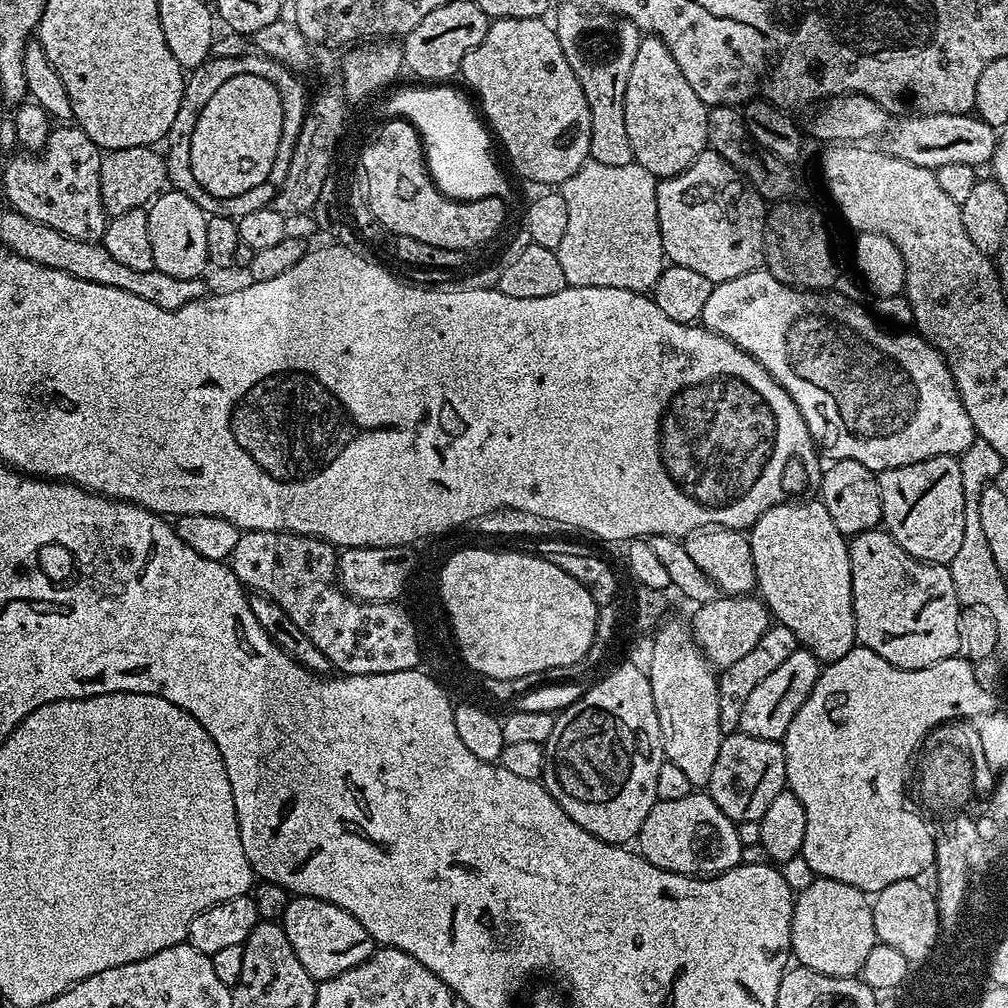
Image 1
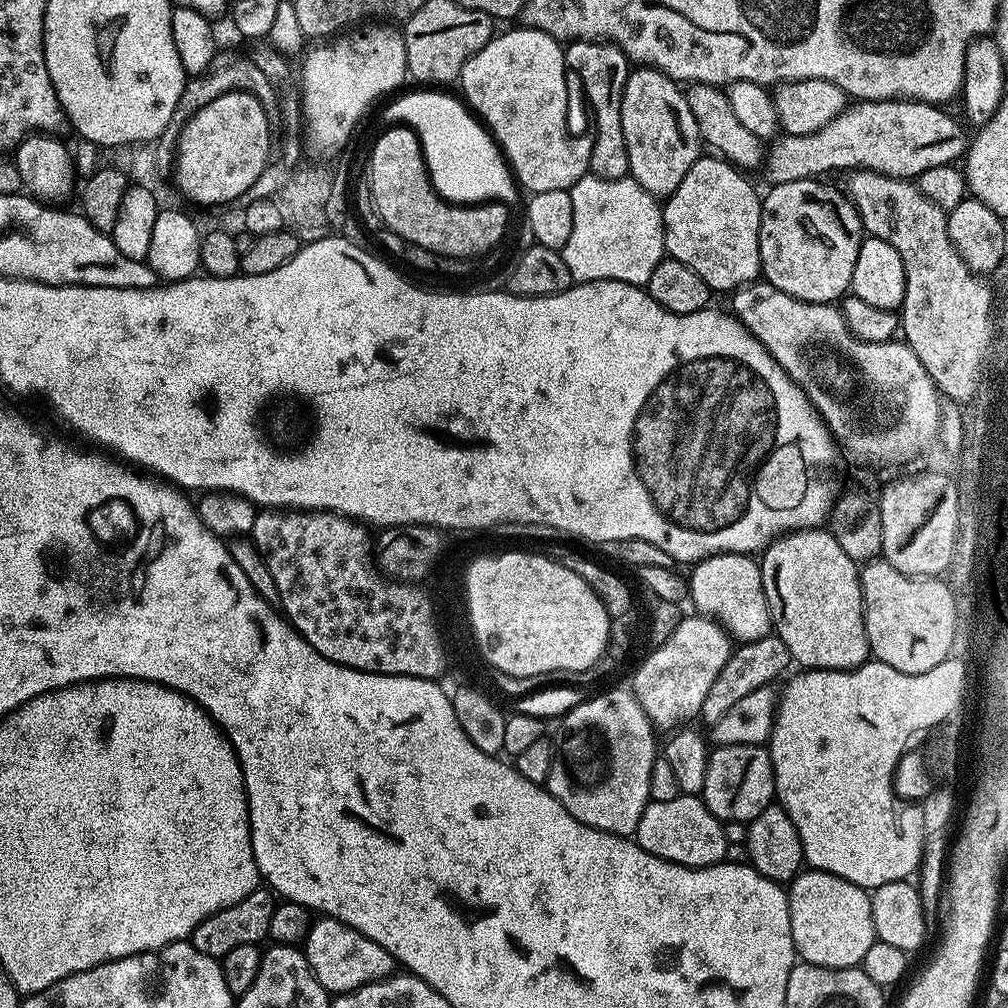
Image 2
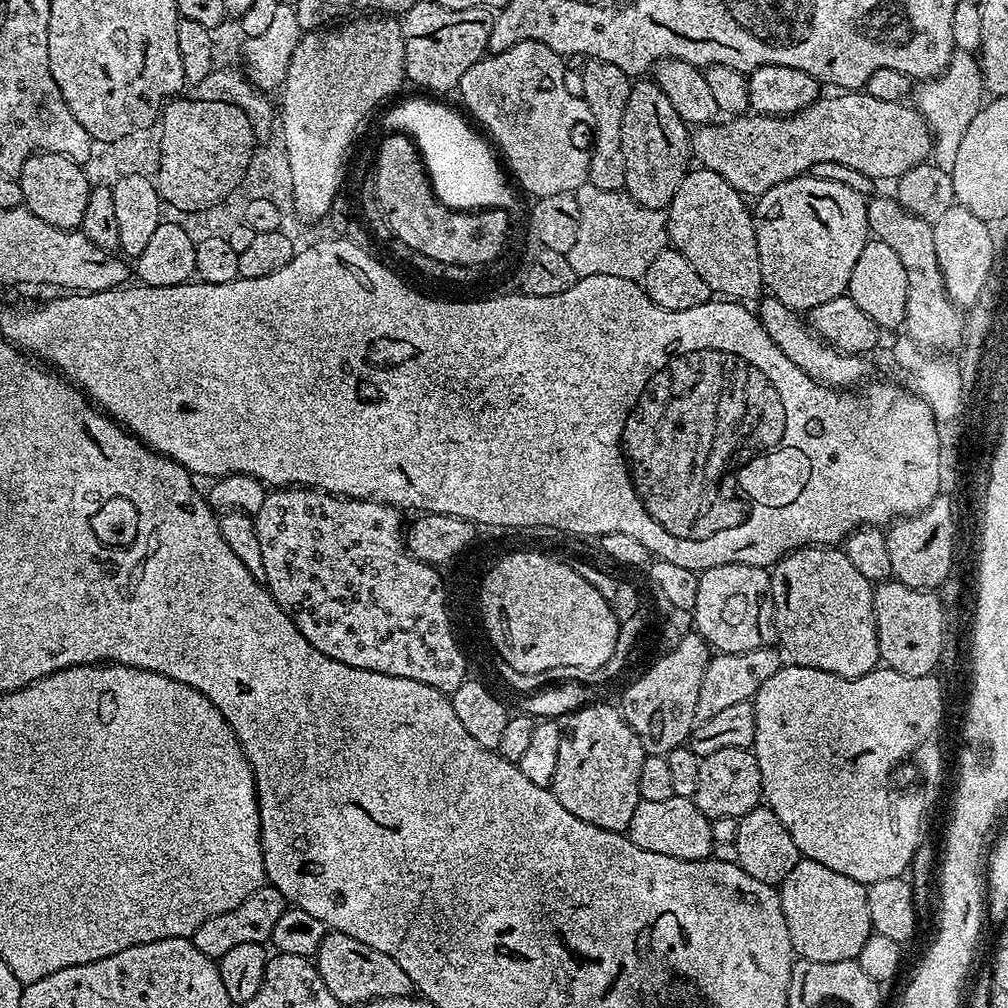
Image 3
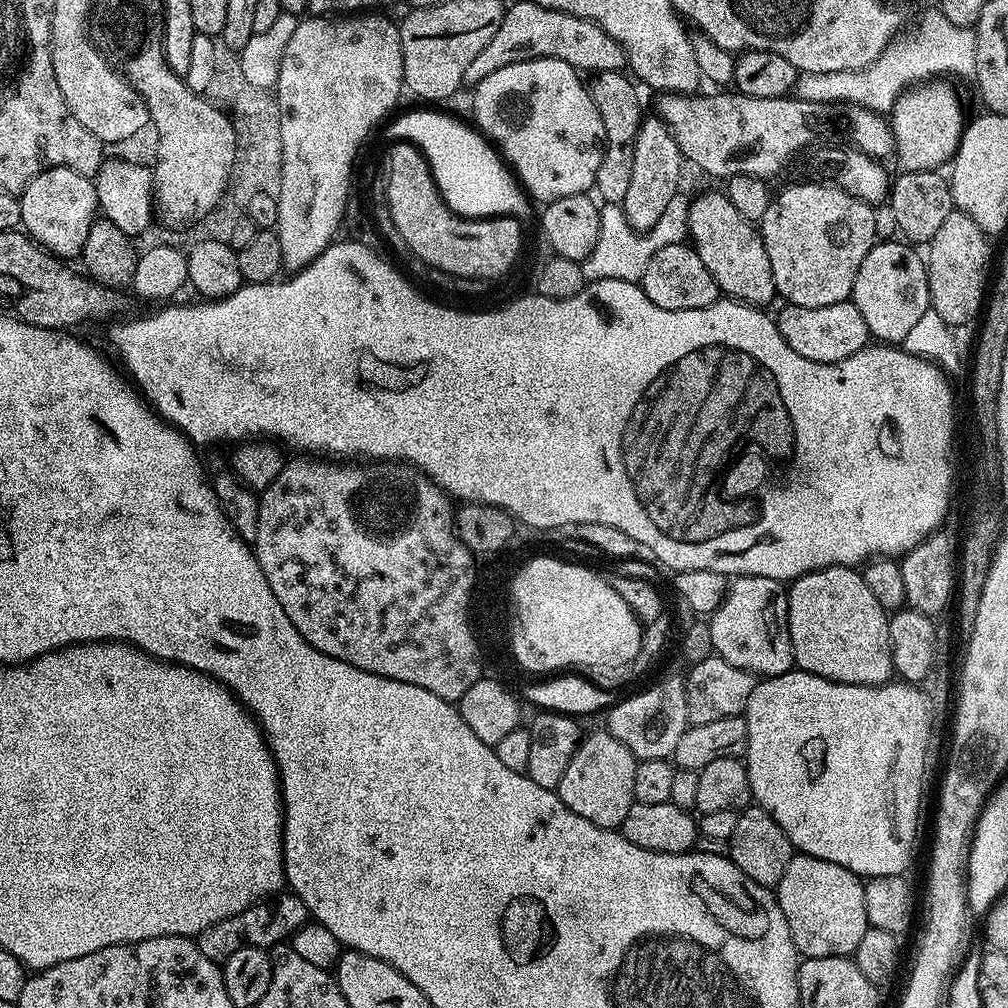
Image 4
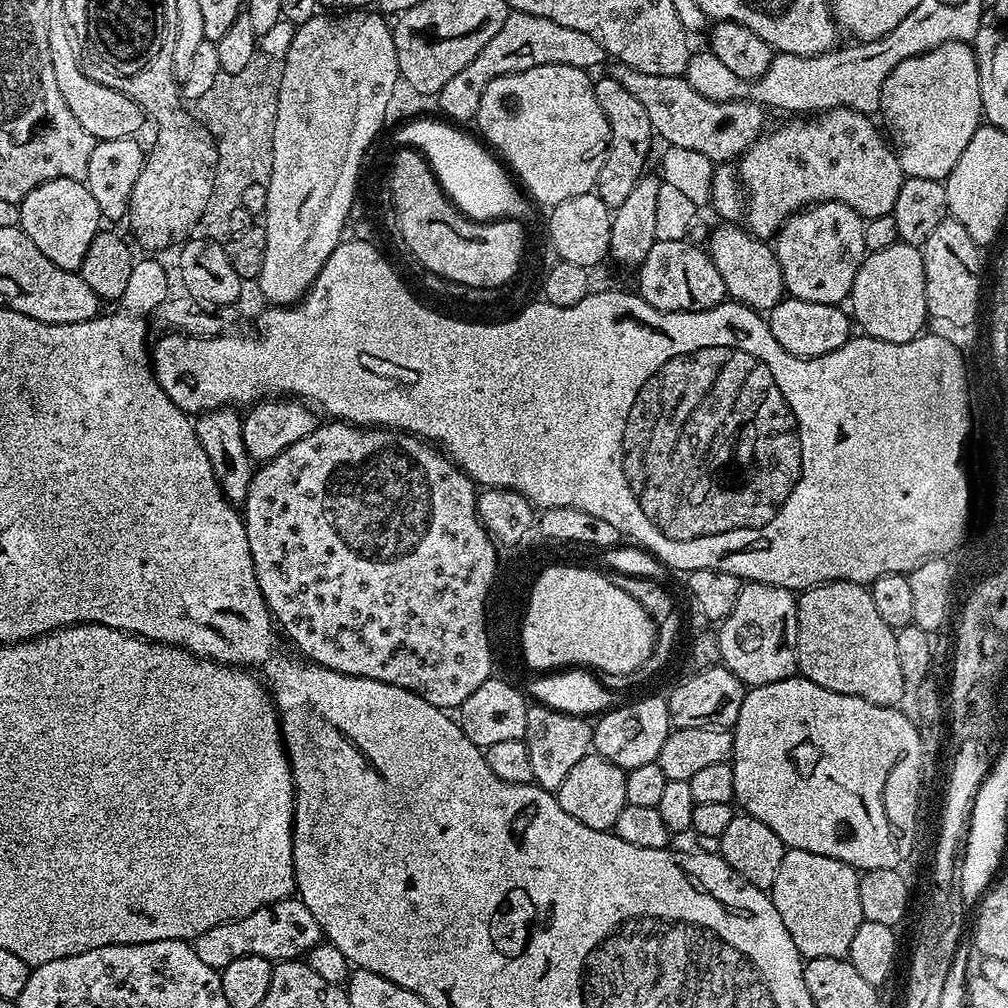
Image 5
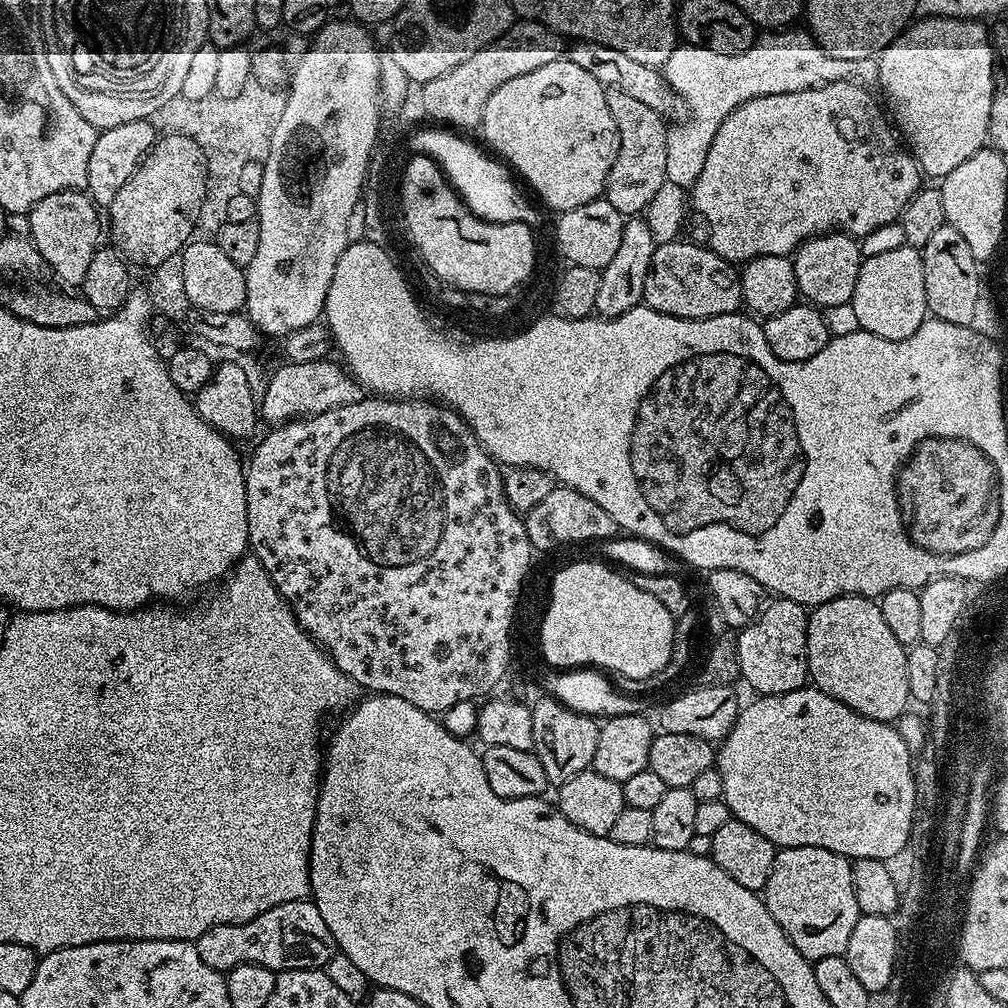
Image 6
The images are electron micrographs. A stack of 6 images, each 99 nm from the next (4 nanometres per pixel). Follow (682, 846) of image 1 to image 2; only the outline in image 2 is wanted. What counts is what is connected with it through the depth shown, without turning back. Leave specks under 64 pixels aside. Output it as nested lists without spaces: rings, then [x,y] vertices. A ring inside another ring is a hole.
[[[682,794],[678,798],[670,798],[670,802],[652,800],[644,807],[634,839],[650,855],[687,868],[705,868],[719,864],[730,851],[724,824],[705,806],[700,796]]]

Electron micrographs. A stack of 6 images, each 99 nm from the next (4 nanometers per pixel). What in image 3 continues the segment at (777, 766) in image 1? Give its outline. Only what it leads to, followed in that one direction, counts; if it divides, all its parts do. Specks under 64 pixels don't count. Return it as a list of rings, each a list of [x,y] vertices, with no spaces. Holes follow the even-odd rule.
[[[747,748],[714,750],[714,754],[703,757],[698,768],[698,790],[694,797],[698,810],[711,821],[718,818],[739,818],[750,810],[761,807],[762,774],[755,752]]]

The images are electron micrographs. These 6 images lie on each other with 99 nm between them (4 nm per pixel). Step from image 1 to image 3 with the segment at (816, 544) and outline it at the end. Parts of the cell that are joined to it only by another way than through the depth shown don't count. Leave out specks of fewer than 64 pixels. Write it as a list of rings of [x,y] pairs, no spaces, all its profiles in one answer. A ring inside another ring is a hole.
[[[809,546],[776,561],[771,569],[772,597],[776,607],[776,630],[778,644],[787,659],[798,666],[806,666],[813,672],[838,674],[846,680],[858,680],[867,672],[877,671],[881,663],[878,630],[876,629],[876,607],[872,601],[874,585],[862,578],[854,562],[836,546]]]

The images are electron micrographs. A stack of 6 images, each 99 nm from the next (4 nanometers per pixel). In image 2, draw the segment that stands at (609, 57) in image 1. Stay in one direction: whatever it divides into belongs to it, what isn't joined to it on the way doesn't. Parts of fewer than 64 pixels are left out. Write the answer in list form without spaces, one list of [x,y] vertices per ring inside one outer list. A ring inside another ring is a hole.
[[[573,40],[564,48],[565,65],[580,79],[592,116],[596,119],[596,132],[592,136],[592,149],[588,163],[591,175],[604,180],[622,180],[629,175],[626,138],[622,134],[622,94],[628,81],[630,61],[619,45],[604,40]]]

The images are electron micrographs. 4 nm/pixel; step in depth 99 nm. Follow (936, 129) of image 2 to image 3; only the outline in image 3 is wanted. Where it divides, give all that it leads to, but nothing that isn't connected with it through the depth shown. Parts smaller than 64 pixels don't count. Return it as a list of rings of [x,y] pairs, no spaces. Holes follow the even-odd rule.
[[[844,90],[840,96],[829,100],[818,98],[809,108],[793,112],[790,116],[767,116],[765,114],[736,114],[729,124],[713,122],[693,127],[690,132],[690,152],[700,159],[703,167],[722,174],[745,197],[758,198],[766,190],[796,176],[811,173],[815,164],[841,164],[853,168],[872,180],[895,181],[896,177],[906,174],[914,166],[925,163],[934,152],[934,132],[912,108],[899,104],[896,100],[883,100],[871,96],[868,90]]]

